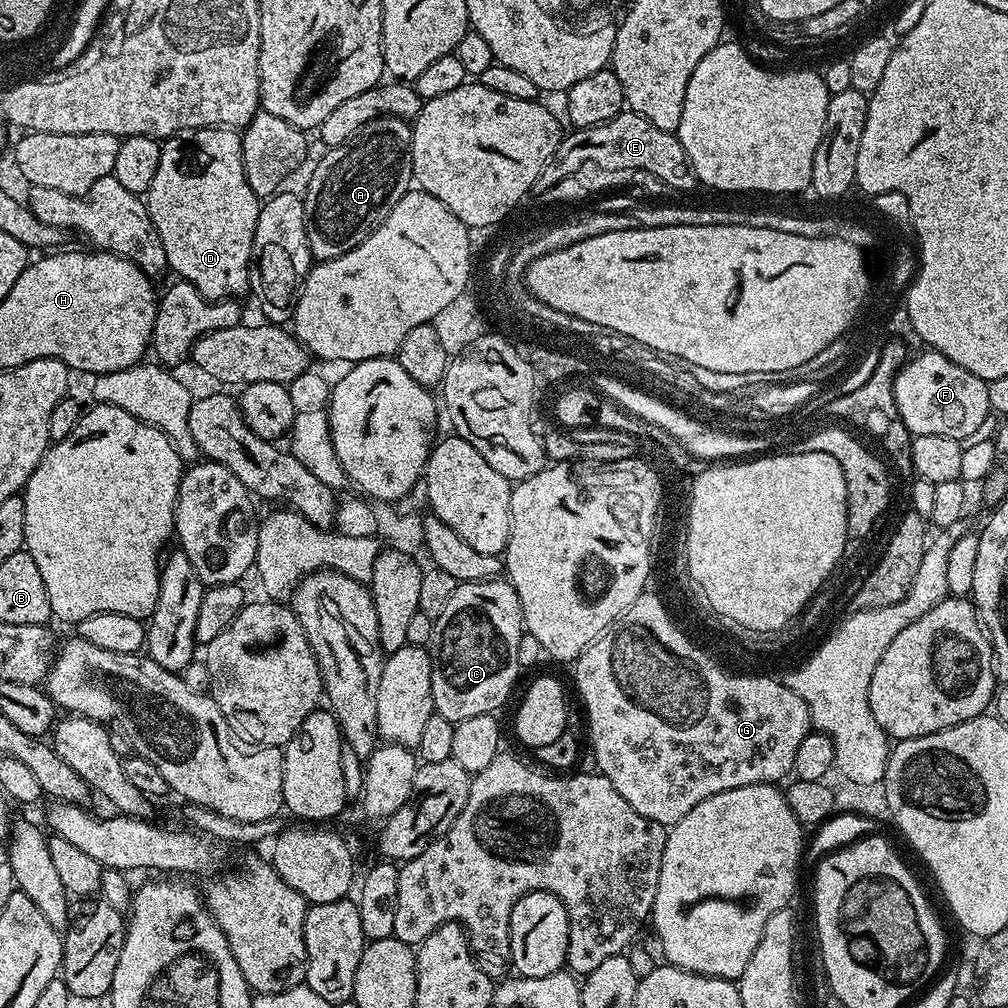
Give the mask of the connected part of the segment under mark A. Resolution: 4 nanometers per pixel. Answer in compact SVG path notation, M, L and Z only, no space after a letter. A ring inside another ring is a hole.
M379 116L377 120L366 122L362 125L360 131L357 132L356 135L350 137L344 144L340 144L336 148L327 149L323 154L325 156L317 162L316 169L313 170L312 177L308 180L308 189L302 192L304 213L306 214L306 238L308 239L310 250L312 251L312 259L316 262L321 260L333 260L357 248L358 245L360 245L360 243L362 243L362 241L364 241L390 214L390 210L394 210L394 206L397 202L407 194L414 184L414 177L412 174L412 129L409 121L399 120L397 116Z

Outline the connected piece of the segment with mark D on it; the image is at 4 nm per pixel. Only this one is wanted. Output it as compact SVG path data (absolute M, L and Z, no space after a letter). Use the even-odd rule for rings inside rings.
M194 128L187 132L178 132L175 136L169 136L161 143L160 161L158 171L154 174L154 182L146 193L146 203L148 213L158 230L158 238L162 238L162 250L166 250L166 262L171 271L176 271L175 275L182 280L189 280L193 286L207 298L207 300L231 300L240 298L240 295L249 291L248 286L248 263L252 253L252 243L254 242L254 230L258 226L258 214L262 203L261 197L250 190L246 182L246 174L242 166L242 142L241 133L235 128Z

